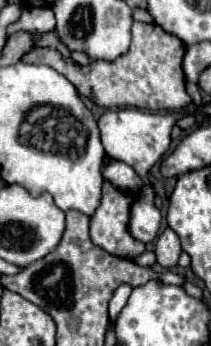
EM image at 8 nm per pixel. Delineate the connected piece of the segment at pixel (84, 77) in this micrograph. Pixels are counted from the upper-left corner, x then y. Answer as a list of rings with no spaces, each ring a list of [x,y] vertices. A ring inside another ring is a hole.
[[[134,21],[132,25],[132,45],[126,55],[118,57],[116,61],[94,61],[86,67],[80,67],[72,59],[64,59],[54,49],[36,47],[24,55],[22,61],[26,63],[44,63],[58,73],[62,73],[80,95],[86,95],[96,105],[112,109],[112,107],[136,107],[136,109],[150,109],[150,111],[176,111],[188,107],[192,101],[184,89],[184,71],[182,71],[182,57],[186,45],[166,33],[162,27],[154,23],[140,23]]]

